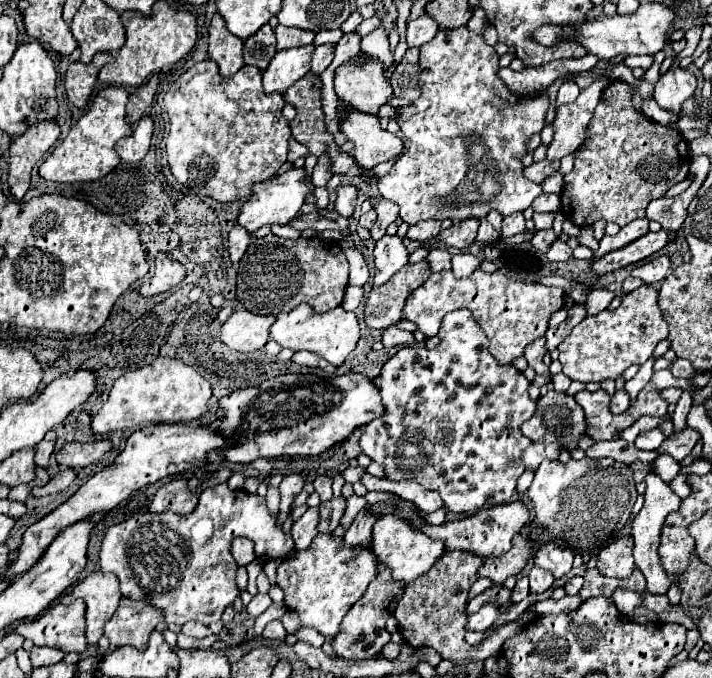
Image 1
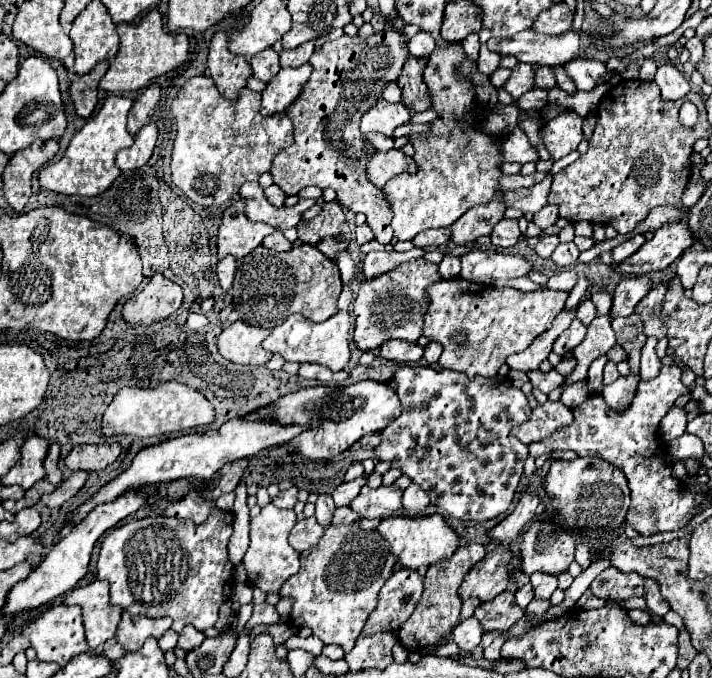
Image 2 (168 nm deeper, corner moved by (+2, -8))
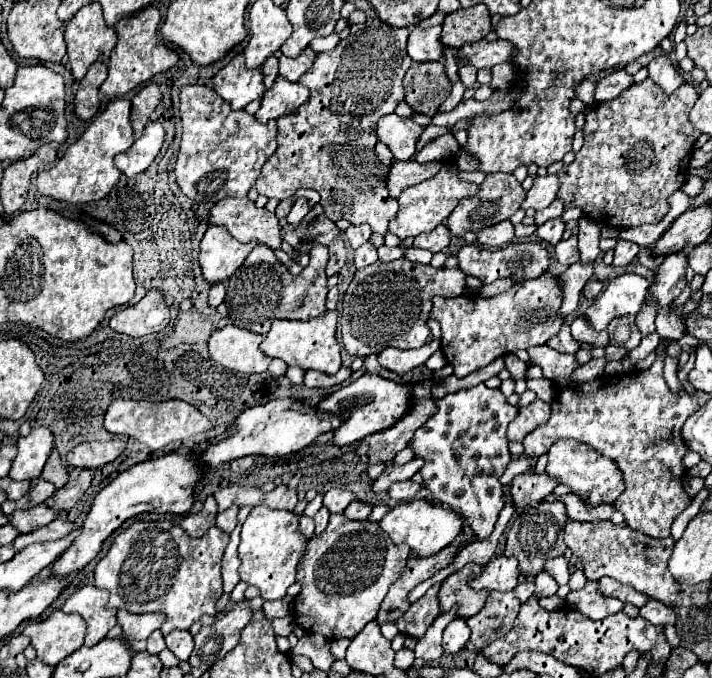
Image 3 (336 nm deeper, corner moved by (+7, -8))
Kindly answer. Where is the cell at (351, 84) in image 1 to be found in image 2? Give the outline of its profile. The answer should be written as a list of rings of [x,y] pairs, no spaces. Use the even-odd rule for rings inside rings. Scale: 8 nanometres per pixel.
[[[384,97],[376,99],[376,103],[362,115],[360,131],[362,133],[384,133],[392,137],[394,129],[404,125],[410,119],[410,111],[402,103],[388,103]]]

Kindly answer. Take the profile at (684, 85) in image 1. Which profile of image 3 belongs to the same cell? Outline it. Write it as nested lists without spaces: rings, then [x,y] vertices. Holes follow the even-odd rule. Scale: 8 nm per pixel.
[[[665,55],[655,57],[655,59],[647,65],[647,69],[649,69],[649,77],[651,77],[667,95],[673,93],[673,91],[683,83],[681,71],[679,71],[679,69],[671,63],[671,59],[665,57]]]

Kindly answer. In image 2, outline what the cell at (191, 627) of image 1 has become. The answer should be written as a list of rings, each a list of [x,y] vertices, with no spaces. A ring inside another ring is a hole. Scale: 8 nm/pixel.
[[[188,625],[188,627],[184,627],[184,629],[182,629],[182,633],[180,633],[178,647],[182,647],[184,651],[190,651],[190,649],[198,647],[204,639],[206,639],[206,637],[204,637],[204,633],[202,633],[202,631],[196,631],[196,627]]]

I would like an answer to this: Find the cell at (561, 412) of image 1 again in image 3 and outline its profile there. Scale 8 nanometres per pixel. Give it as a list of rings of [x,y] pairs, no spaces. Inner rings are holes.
[[[535,399],[531,405],[527,405],[527,407],[523,407],[519,411],[519,415],[515,417],[515,421],[507,429],[507,437],[511,441],[523,441],[527,433],[531,433],[539,425],[547,423],[549,415],[551,415],[551,407],[545,401]]]

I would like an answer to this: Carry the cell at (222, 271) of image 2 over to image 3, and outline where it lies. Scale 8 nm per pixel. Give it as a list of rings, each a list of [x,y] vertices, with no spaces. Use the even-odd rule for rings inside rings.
[[[219,283],[219,285],[213,285],[211,287],[211,291],[209,291],[209,307],[219,307],[221,303],[223,303],[223,297],[225,297],[225,287],[223,287],[223,283]]]

